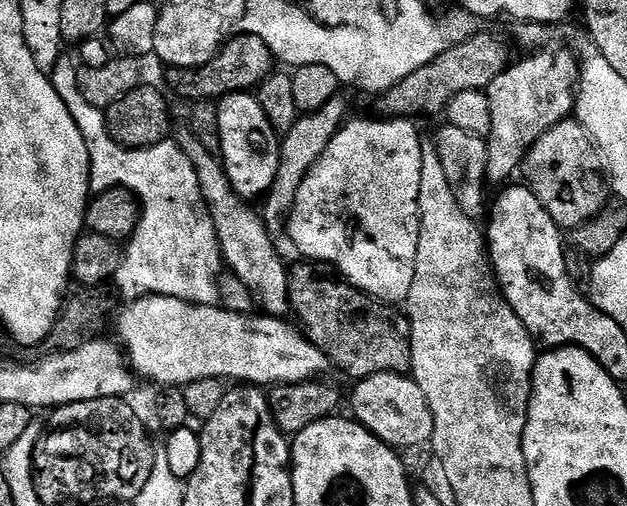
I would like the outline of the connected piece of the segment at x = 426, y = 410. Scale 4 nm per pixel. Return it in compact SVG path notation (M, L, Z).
M388 372L387 374L375 374L366 380L356 381L353 388L353 412L357 423L361 424L368 432L375 434L384 444L390 444L392 448L404 450L404 448L417 448L420 444L428 445L433 439L435 430L435 418L431 414L431 406L427 406L427 398L423 398L423 390L413 381L412 375L400 372Z

